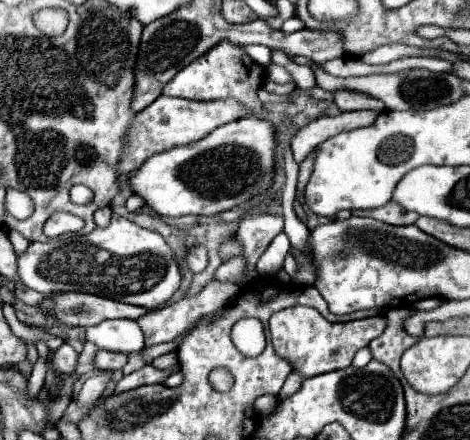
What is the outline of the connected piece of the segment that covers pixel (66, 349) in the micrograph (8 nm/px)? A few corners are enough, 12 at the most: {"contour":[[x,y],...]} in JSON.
{"contour":[[64,342],[50,360],[62,374],[76,370],[78,354]]}

